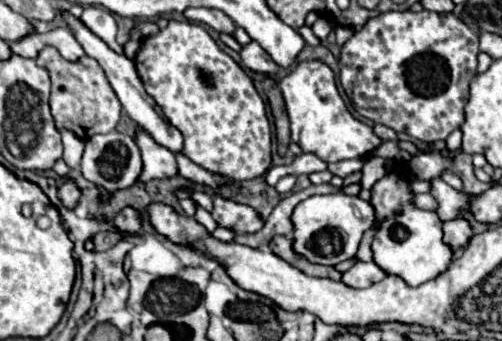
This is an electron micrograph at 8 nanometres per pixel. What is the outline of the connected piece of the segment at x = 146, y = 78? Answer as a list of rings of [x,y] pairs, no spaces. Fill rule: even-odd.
[[[170,20],[156,36],[144,38],[134,64],[146,92],[182,132],[184,156],[236,182],[266,174],[272,132],[264,102],[246,72],[218,48],[200,24]]]

